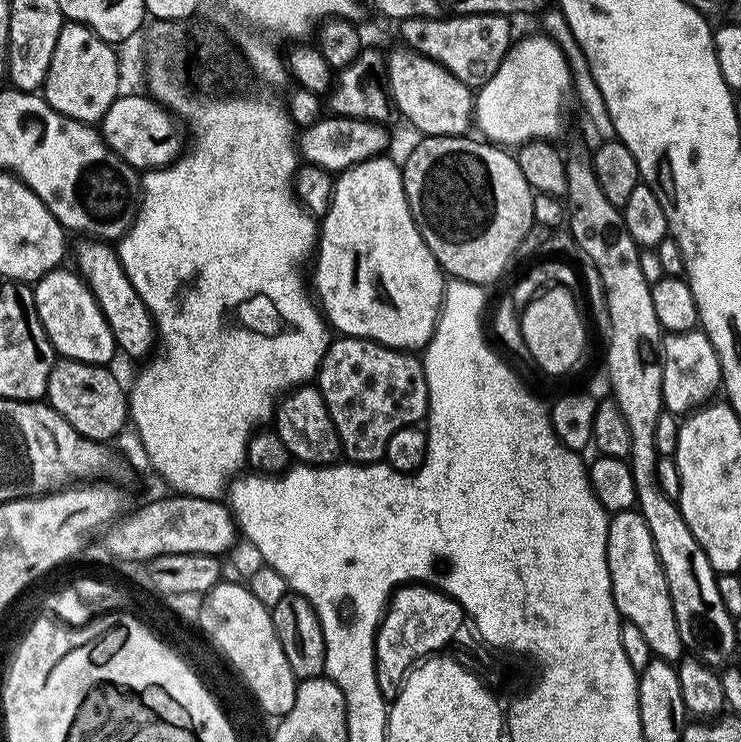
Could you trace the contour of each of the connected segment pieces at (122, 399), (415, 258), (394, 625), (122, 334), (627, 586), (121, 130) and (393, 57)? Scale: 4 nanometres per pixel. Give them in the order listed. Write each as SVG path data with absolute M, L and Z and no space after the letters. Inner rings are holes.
M57 359L47 380L47 403L88 440L109 443L128 422L127 393L105 365Z
M388 154L372 156L366 162L358 162L354 167L346 169L335 177L332 186L332 201L330 210L324 215L318 224L318 239L314 249L314 263L311 265L310 288L314 293L314 299L327 323L333 329L337 328L340 336L360 336L363 340L373 340L384 344L388 348L402 348L405 350L420 350L430 342L430 338L436 329L436 319L440 316L440 306L444 303L445 273L439 262L434 258L430 246L422 238L414 218L410 214L410 206L406 202L406 190L404 189L404 173L401 165L396 164L388 157Z
M404 590L402 606L397 606L394 602L394 608L390 608L386 614L386 622L378 624L375 620L374 630L367 630L366 648L374 657L374 675L370 680L371 693L380 692L382 696L394 694L404 666L418 654L428 652L440 646L442 642L446 644L446 638L456 630L458 622L460 622L460 612L448 600L442 600L440 596L426 590ZM411 592L420 592L420 594L410 594Z
M88 238L80 243L84 244L76 248L75 267L88 283L88 289L94 294L114 334L117 349L121 353L125 352L126 355L133 356L136 360L143 361L153 351L152 344L154 348L158 340L156 323L152 321L152 311L146 306L146 302L142 302L138 290L134 290L126 270L120 265L117 249L111 243L101 242L95 238Z
M640 511L618 512L609 519L606 558L614 602L621 617L634 622L634 626L642 630L653 657L669 662L679 661L686 649L678 634L678 622L674 622L674 606L670 602L666 574L654 550L650 526L646 526L646 518L642 518Z
M121 94L116 101L106 110L106 114L98 121L98 131L100 137L132 168L137 170L151 170L153 168L165 168L168 164L173 164L180 159L186 147L186 132L182 127L181 121L173 113L169 112L159 100L152 99L151 95L127 96Z
M399 46L387 53L388 89L396 103L397 113L405 116L424 136L462 136L474 124L474 92L450 70L438 66L430 58L418 54L412 48Z

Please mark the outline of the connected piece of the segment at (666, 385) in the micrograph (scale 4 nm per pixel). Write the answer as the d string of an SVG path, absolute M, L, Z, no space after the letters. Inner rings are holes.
M702 330L667 333L662 340L660 361L665 412L673 412L676 417L683 418L709 403L715 397L712 395L721 391L724 378L722 366L710 338Z

